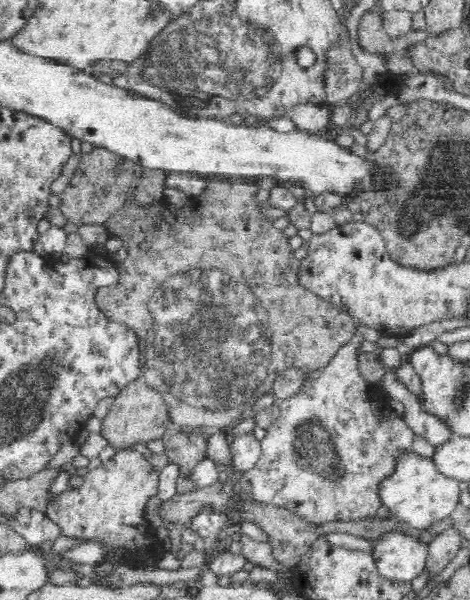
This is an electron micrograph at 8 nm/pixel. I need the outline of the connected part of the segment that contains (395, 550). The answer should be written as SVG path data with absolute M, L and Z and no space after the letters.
M384 532L372 541L372 554L378 572L396 583L408 582L424 572L427 545L412 534Z

